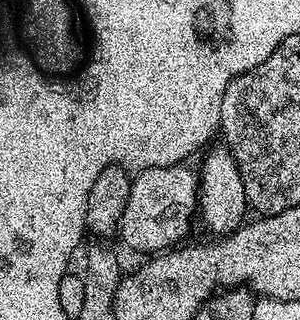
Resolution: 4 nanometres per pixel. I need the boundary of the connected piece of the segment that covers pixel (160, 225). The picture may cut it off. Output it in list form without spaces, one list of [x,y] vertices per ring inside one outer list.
[[[185,163],[172,166],[160,166],[159,168],[141,169],[130,181],[130,193],[128,202],[124,202],[124,214],[118,223],[117,235],[134,252],[150,252],[146,254],[161,254],[171,246],[183,243],[186,231],[190,228],[190,219],[195,219],[198,212],[198,178],[199,173],[194,172]]]

